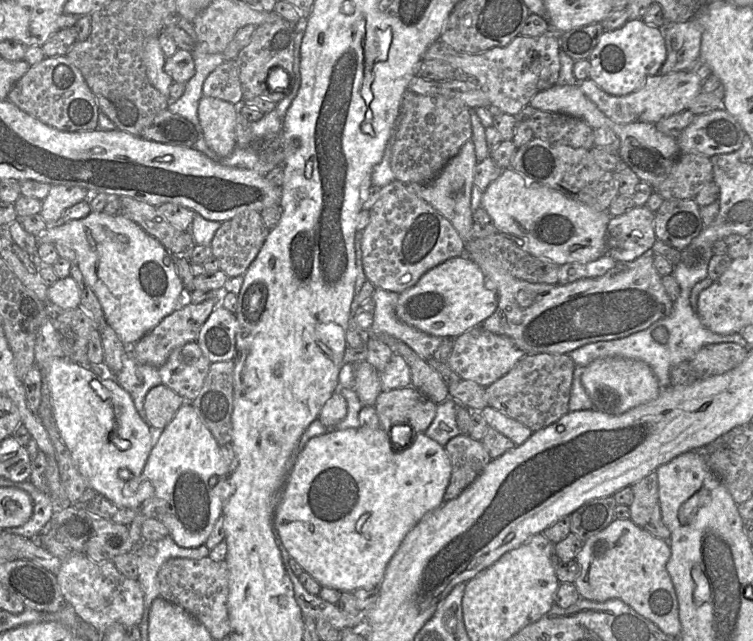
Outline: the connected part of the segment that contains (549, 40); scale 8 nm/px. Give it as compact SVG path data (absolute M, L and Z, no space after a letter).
M549 29L538 37L518 35L507 46L494 47L480 54L456 51L437 39L424 52L424 59L446 62L464 76L475 78L492 105L503 113L516 115L535 94L557 84L561 66L559 51L560 34Z

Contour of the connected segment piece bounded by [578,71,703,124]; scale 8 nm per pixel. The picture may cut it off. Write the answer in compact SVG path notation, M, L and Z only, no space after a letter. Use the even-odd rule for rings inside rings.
M690 71L656 74L646 79L640 88L622 96L608 94L587 78L578 85L584 94L611 120L621 124L648 122L655 124L661 119L688 110L689 105L701 91L702 80Z

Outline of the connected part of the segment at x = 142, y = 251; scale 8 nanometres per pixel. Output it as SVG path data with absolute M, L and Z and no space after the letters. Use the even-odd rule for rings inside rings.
M91 212L84 218L65 222L60 226L47 227L36 239L38 245L62 242L75 251L78 266L97 296L106 322L126 346L132 346L163 318L180 308L185 298L185 289L178 276L174 256L157 239L123 215L110 216L104 212Z

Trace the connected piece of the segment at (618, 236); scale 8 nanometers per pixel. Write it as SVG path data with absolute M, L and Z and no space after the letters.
M645 205L634 206L622 215L611 217L606 232L606 254L615 261L632 261L652 249L656 241L654 232L655 213Z

